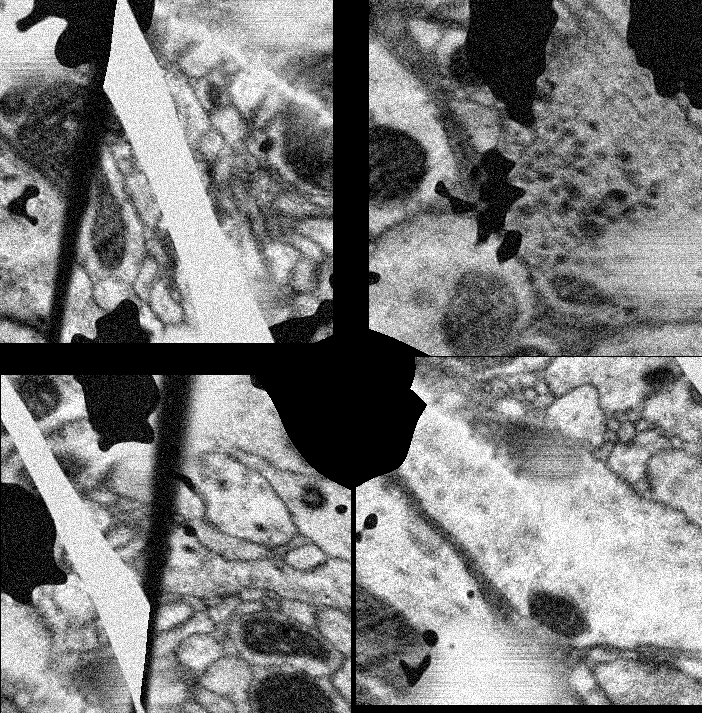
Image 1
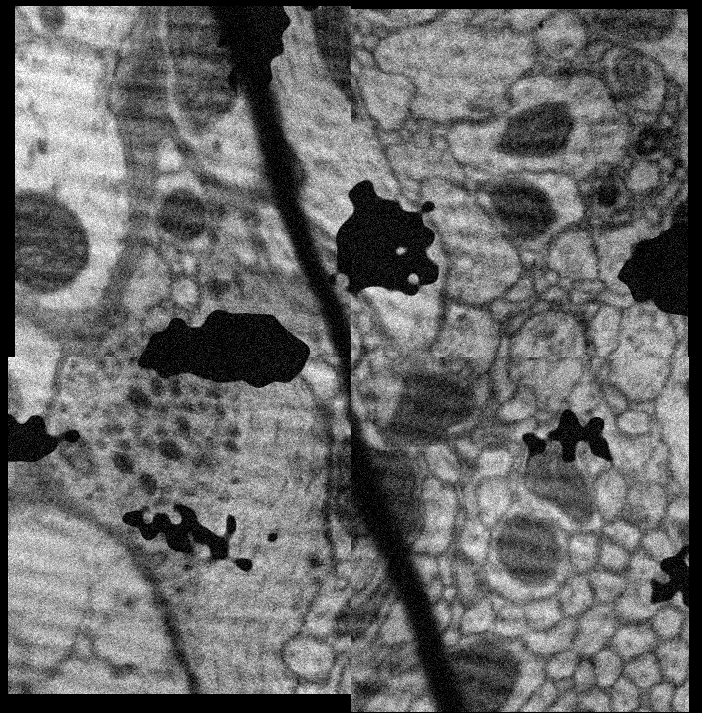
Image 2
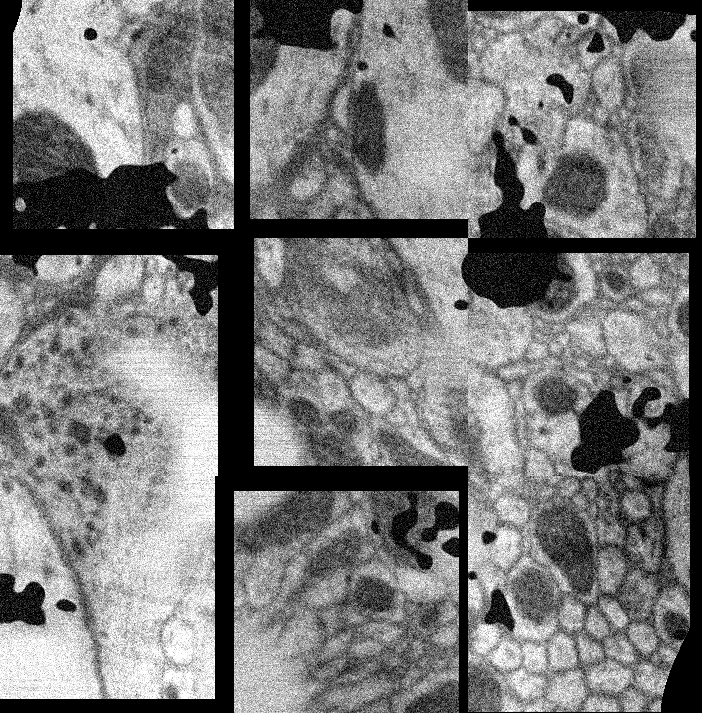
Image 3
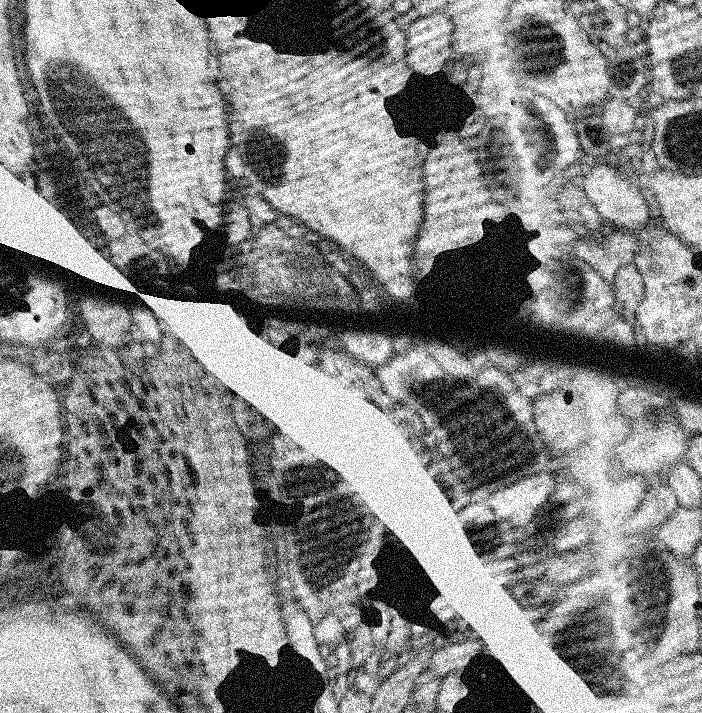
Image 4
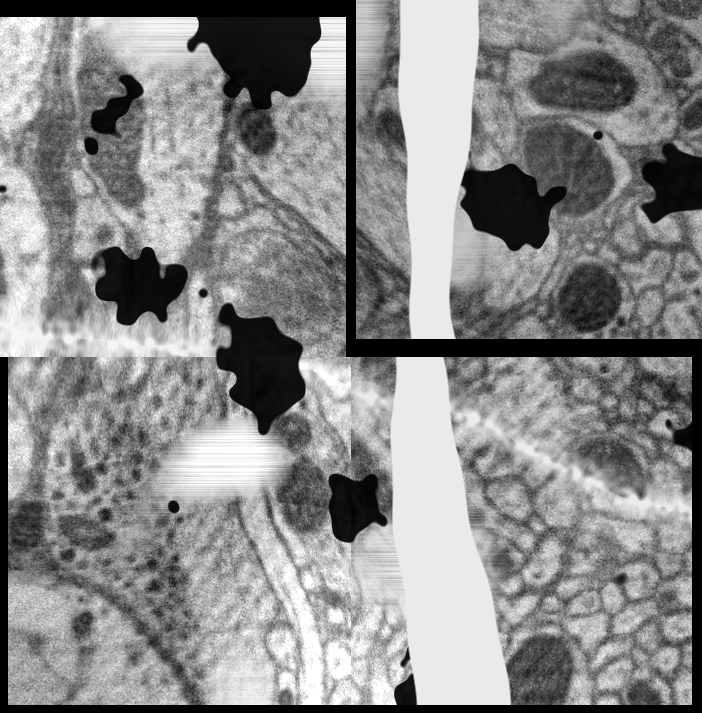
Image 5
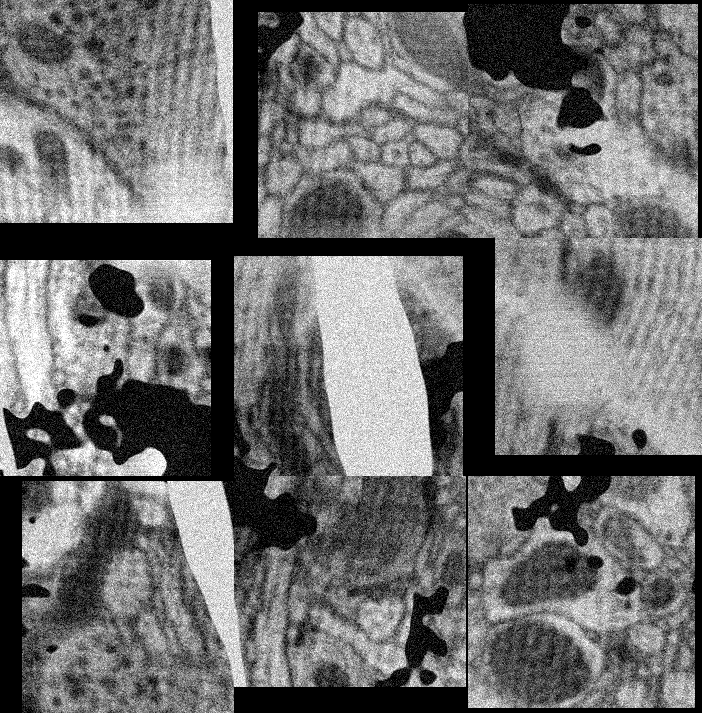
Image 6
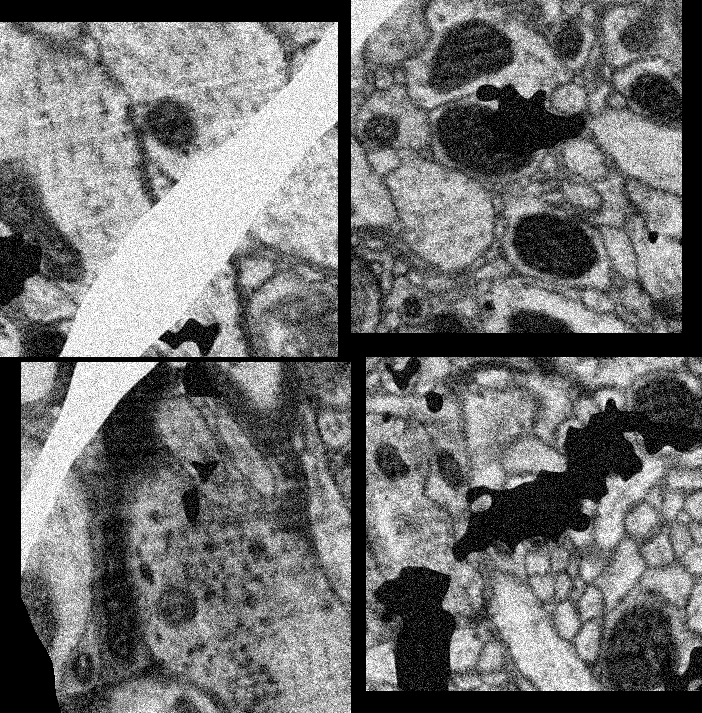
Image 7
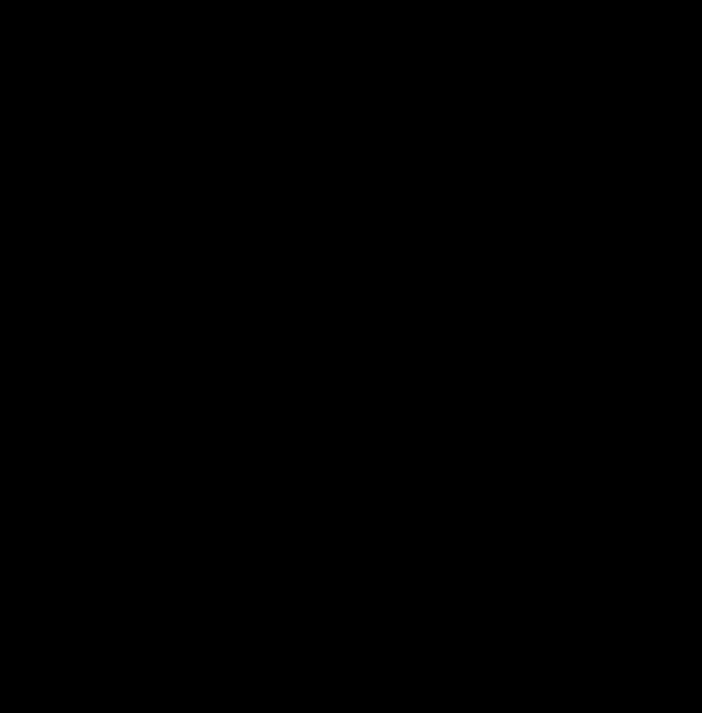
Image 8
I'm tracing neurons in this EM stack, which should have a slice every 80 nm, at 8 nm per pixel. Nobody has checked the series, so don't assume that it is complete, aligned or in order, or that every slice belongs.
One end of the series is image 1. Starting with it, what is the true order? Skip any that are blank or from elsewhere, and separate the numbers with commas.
1, 2, 3, 4, 5, 6, 7

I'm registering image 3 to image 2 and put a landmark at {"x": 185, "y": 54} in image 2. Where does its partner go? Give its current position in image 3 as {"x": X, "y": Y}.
{"x": 223, "y": 32}

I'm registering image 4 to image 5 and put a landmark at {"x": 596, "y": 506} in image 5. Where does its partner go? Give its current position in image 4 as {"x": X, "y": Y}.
{"x": 635, "y": 390}

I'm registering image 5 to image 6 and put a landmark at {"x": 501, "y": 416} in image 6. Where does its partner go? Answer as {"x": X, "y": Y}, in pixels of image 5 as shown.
{"x": 158, "y": 207}

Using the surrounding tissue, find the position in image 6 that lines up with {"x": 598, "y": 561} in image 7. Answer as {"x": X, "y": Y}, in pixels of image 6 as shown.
{"x": 313, "y": 129}

